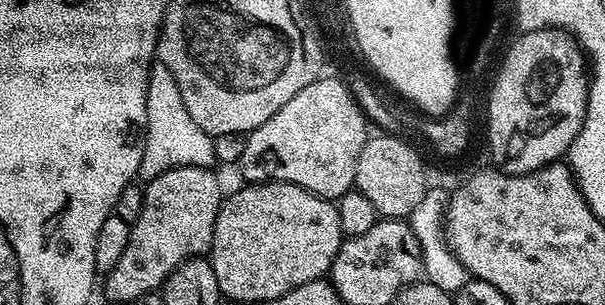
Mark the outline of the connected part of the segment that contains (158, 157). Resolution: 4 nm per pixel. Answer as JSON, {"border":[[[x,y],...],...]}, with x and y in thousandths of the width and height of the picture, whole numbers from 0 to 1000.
{"border":[[[261,203],[251,207],[236,292],[236,400],[236,515],[226,564],[238,593],[251,590],[260,570],[273,570],[273,557],[286,557],[293,544],[349,551],[357,534],[352,449],[332,426],[326,400],[319,400],[319,384],[299,325],[299,295],[286,243],[279,243],[279,216]]]}

